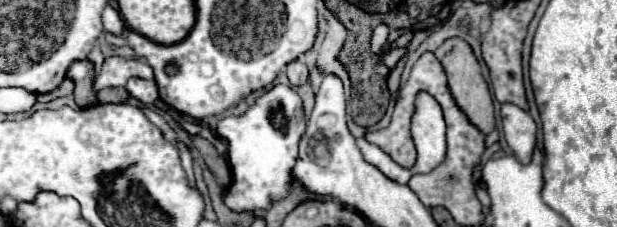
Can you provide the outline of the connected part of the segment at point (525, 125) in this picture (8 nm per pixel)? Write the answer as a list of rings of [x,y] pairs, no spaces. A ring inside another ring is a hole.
[[[502,104],[502,128],[508,146],[520,164],[528,164],[536,144],[536,124],[528,112],[514,104]]]

